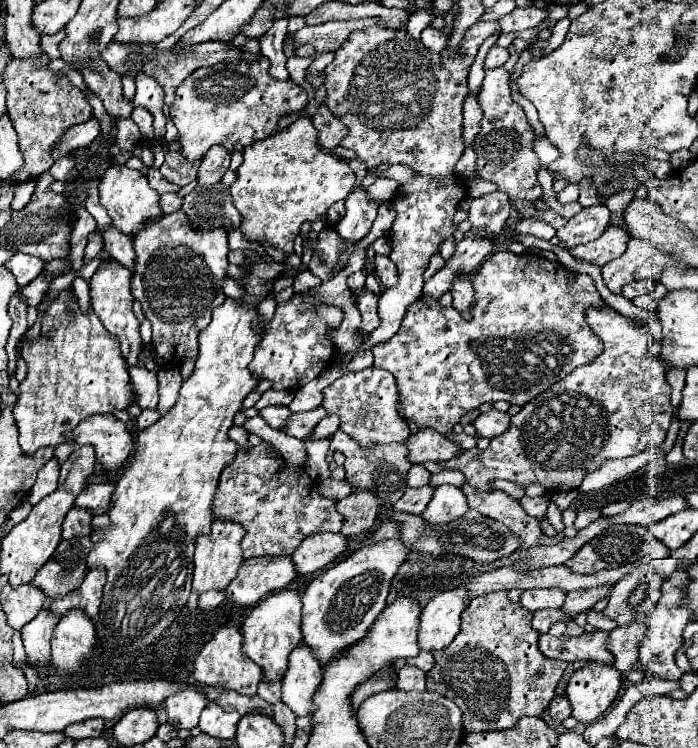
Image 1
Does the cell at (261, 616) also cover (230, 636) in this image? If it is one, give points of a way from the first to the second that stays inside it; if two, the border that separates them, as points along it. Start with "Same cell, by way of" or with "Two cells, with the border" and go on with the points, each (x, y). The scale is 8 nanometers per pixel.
Two cells, with the border (241, 628), (242, 635), (244, 636), (242, 649), (248, 654), (248, 657), (255, 661), (255, 664), (262, 667), (263, 680)

